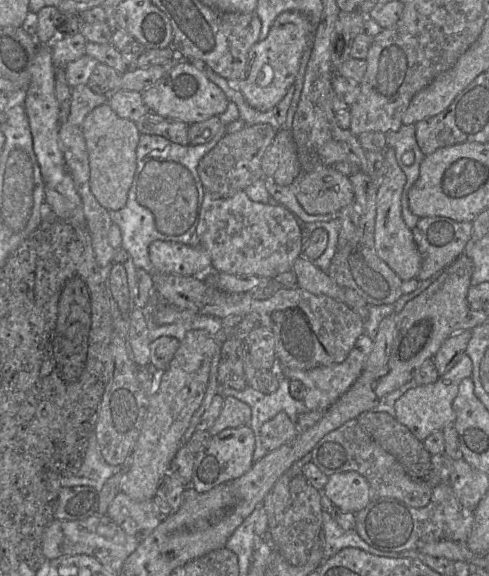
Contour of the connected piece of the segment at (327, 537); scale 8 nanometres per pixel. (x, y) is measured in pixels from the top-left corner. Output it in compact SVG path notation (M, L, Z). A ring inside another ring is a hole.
M324 509L322 511L322 518L324 530L324 559L328 559L337 554L339 551L343 550L344 548L349 547L359 548L377 556L388 558L400 558L400 552L383 550L369 545L358 535L355 529L343 529L333 519L329 512L327 512Z

